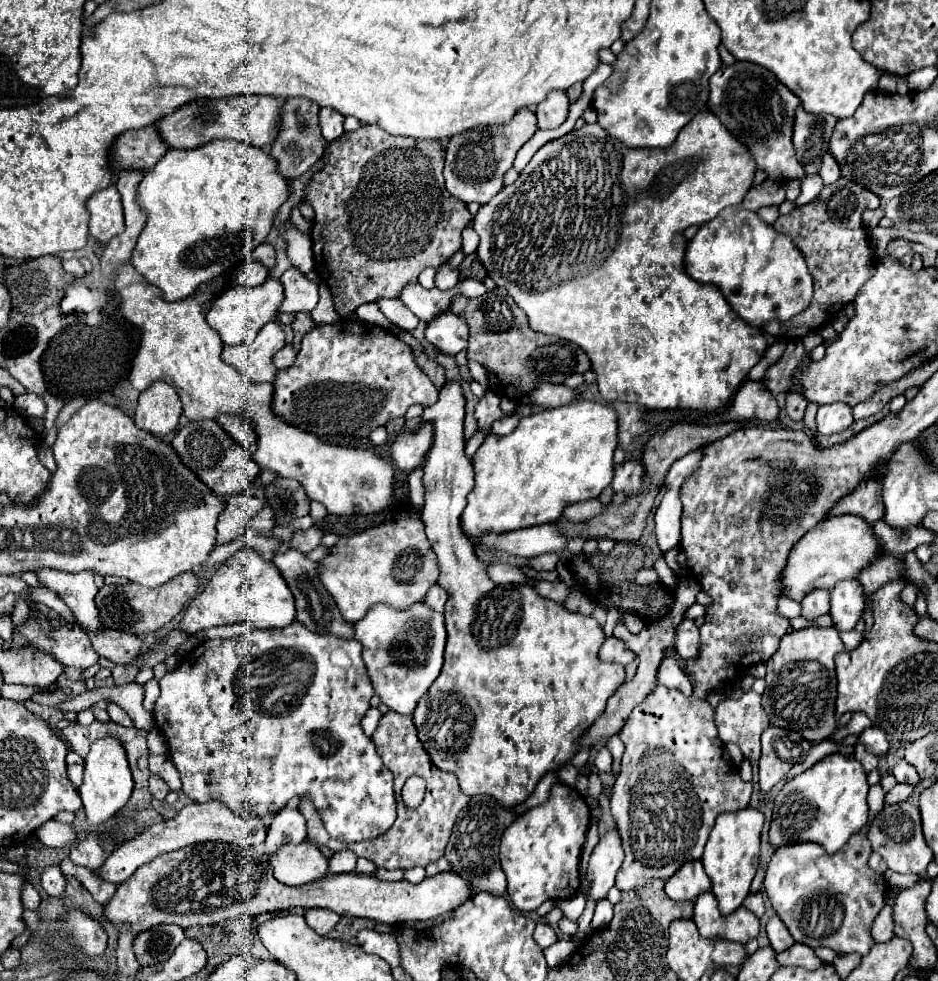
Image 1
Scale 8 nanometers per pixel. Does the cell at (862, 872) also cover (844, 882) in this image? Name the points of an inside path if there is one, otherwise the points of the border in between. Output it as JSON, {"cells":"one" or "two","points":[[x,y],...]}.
{"cells":"one","points":[[848,879]]}

